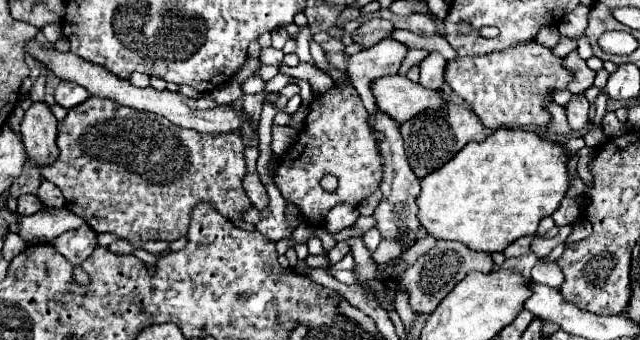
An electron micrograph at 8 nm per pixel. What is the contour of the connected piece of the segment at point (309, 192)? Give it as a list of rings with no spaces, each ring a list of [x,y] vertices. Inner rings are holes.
[[[335,84],[329,92],[315,96],[309,104],[305,126],[297,134],[293,146],[279,156],[273,180],[285,196],[285,204],[299,208],[303,220],[309,224],[321,226],[333,206],[359,206],[371,196],[379,188],[379,176],[383,176],[383,164],[379,164],[379,144],[375,144],[369,114],[351,84]],[[325,174],[337,176],[339,188],[335,192],[325,192],[321,188],[319,180]]]

